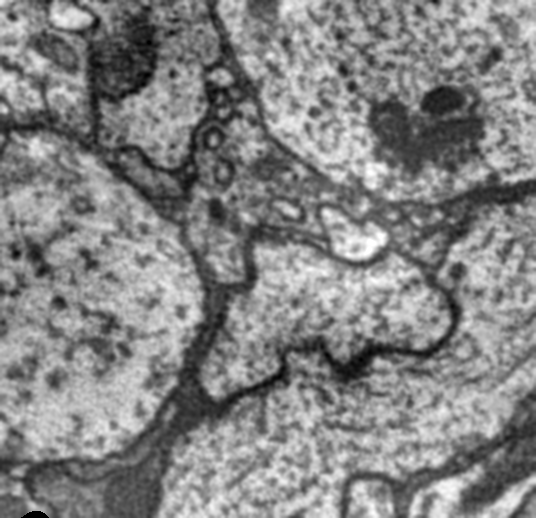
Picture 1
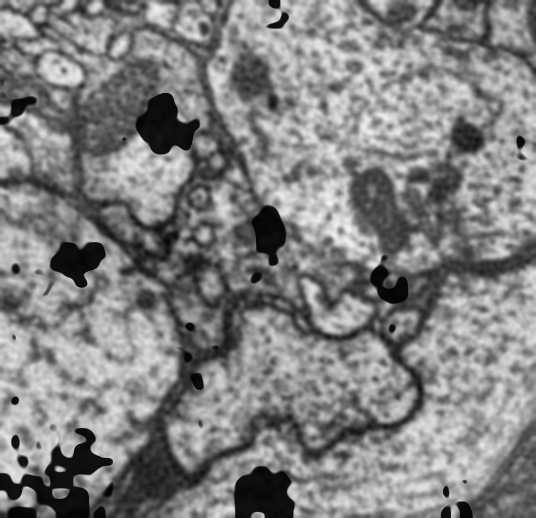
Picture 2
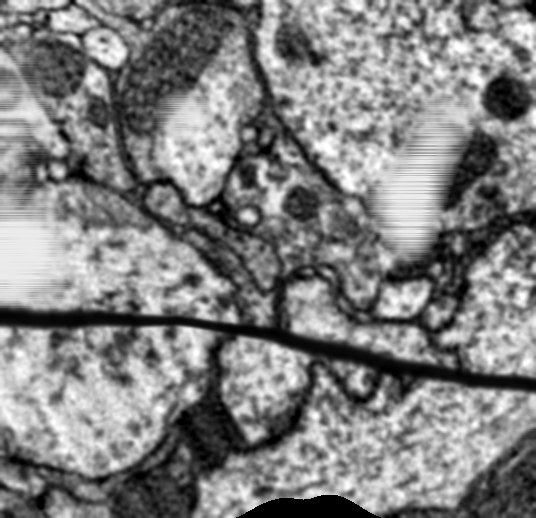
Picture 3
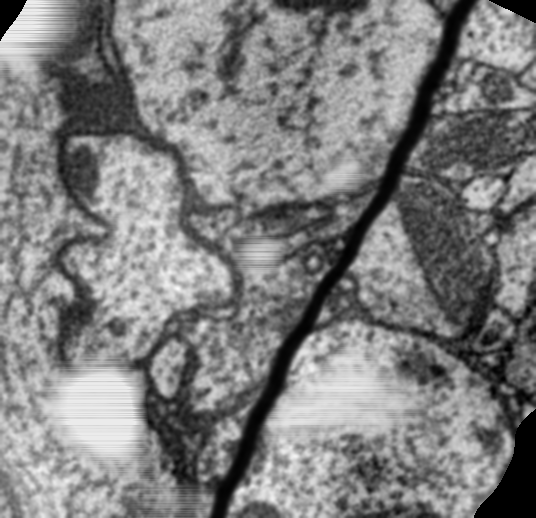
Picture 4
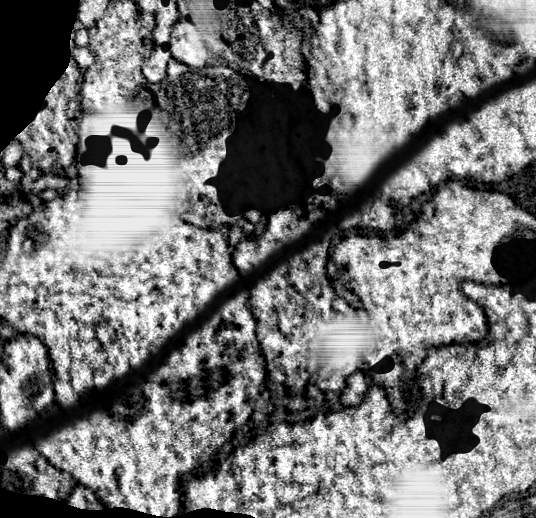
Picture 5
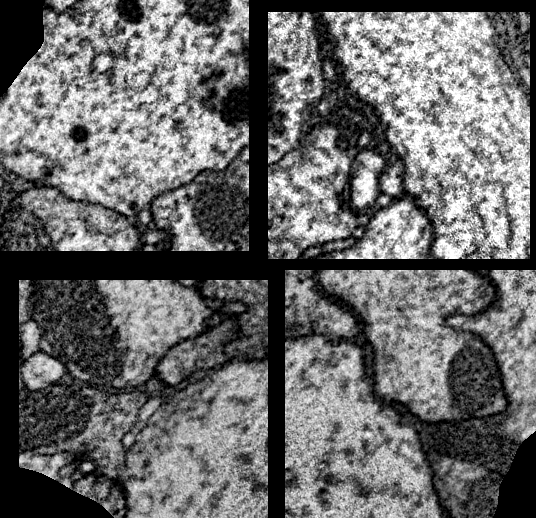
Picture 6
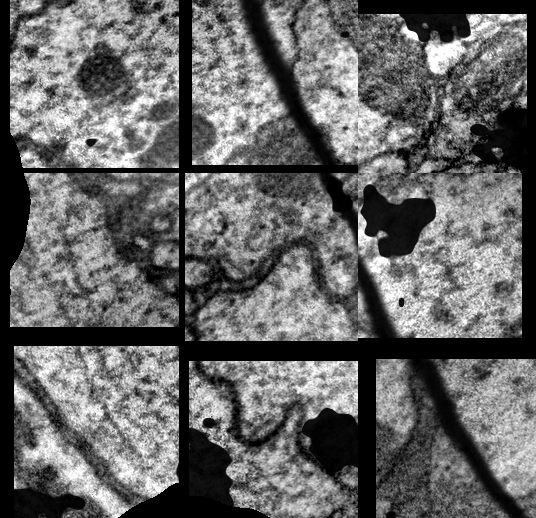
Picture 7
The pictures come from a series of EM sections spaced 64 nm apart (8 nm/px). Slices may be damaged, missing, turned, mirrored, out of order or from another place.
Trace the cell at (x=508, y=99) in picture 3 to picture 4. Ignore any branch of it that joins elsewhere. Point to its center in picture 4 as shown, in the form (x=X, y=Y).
(x=256, y=495)

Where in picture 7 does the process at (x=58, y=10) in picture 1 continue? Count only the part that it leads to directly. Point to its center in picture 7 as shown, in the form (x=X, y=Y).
(x=443, y=52)

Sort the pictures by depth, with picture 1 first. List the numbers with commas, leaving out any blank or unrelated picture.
1, 2, 3, 4, 5, 6, 7

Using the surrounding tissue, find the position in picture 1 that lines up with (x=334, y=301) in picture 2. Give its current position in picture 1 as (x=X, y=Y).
(x=357, y=231)

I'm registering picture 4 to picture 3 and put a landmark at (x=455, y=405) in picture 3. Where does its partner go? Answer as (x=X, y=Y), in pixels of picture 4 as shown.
(x=12, y=337)

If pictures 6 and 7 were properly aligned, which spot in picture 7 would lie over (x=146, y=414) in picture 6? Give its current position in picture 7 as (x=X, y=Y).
(x=444, y=166)

